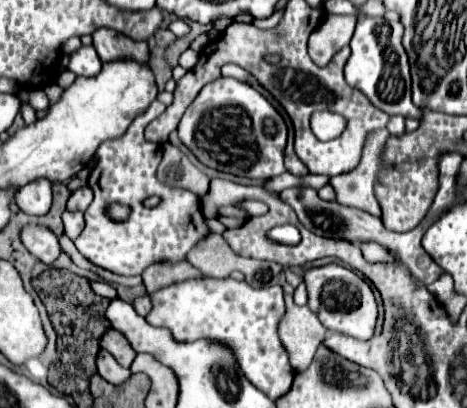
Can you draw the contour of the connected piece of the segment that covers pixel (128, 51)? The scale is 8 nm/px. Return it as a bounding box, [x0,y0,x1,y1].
[92,28,148,62]

